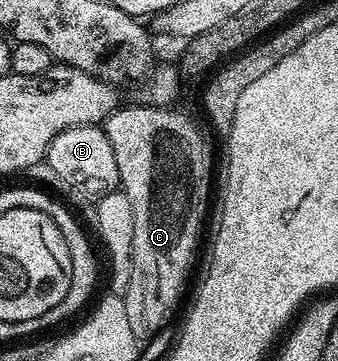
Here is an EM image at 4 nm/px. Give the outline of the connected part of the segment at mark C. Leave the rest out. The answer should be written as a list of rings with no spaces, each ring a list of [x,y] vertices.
[[[124,105],[117,106],[116,110],[112,112],[111,115],[108,116],[107,119],[104,120],[102,126],[104,132],[106,133],[106,137],[110,137],[110,146],[114,149],[114,157],[118,160],[118,173],[120,174],[120,187],[128,196],[130,197],[130,206],[134,208],[134,253],[132,254],[132,272],[130,273],[130,281],[128,282],[128,287],[124,292],[122,292],[122,298],[124,300],[124,304],[126,305],[126,318],[130,321],[130,329],[134,329],[134,333],[136,334],[137,340],[144,341],[144,339],[148,339],[151,335],[156,335],[160,330],[163,329],[164,326],[167,325],[168,322],[172,319],[172,314],[176,311],[176,306],[180,303],[180,298],[184,295],[184,290],[188,287],[188,274],[192,271],[192,262],[196,259],[196,246],[200,243],[200,230],[204,227],[204,214],[208,211],[208,186],[212,183],[212,167],[214,171],[214,163],[212,165],[211,161],[208,160],[208,151],[204,148],[204,139],[200,136],[200,131],[195,127],[194,124],[191,123],[190,120],[187,119],[186,116],[183,115],[180,111],[172,111],[173,109],[169,109],[168,107],[154,107],[151,105],[143,105],[144,107],[124,107]]]

